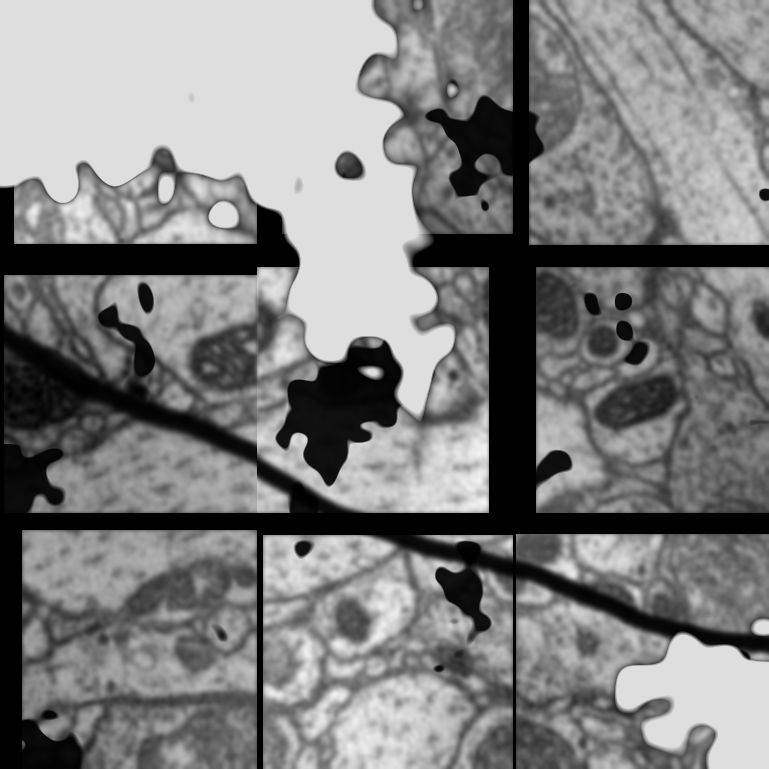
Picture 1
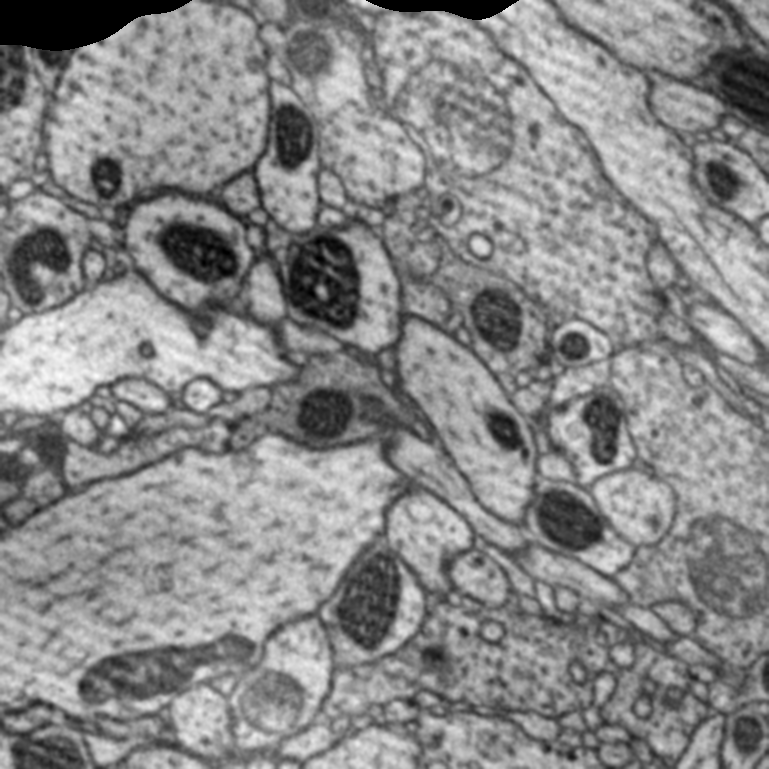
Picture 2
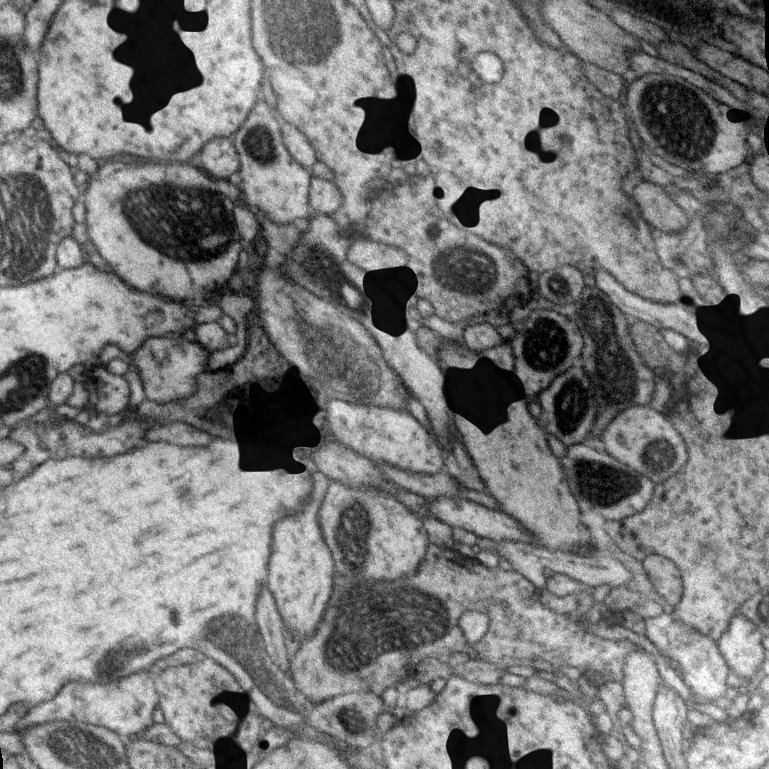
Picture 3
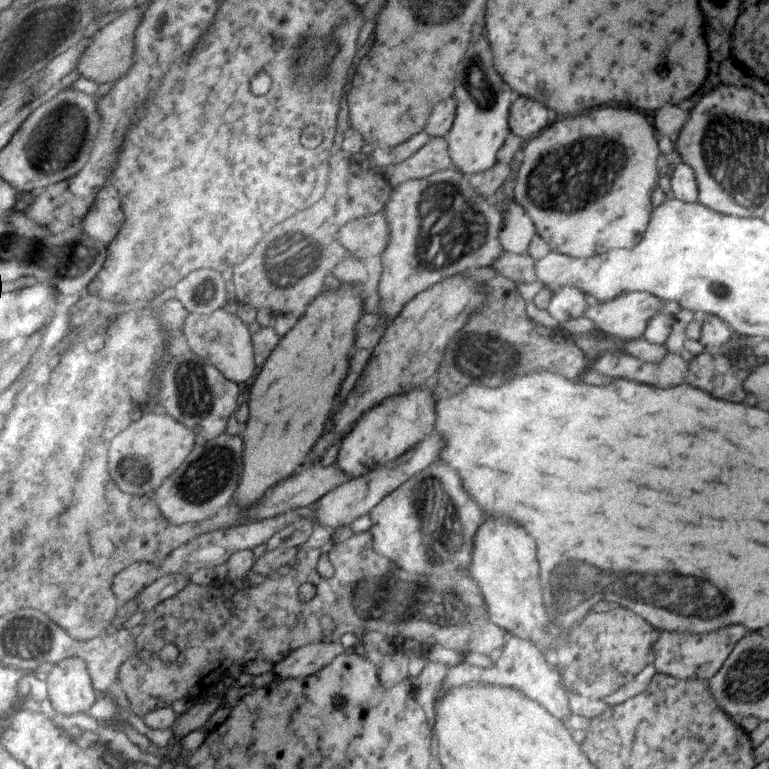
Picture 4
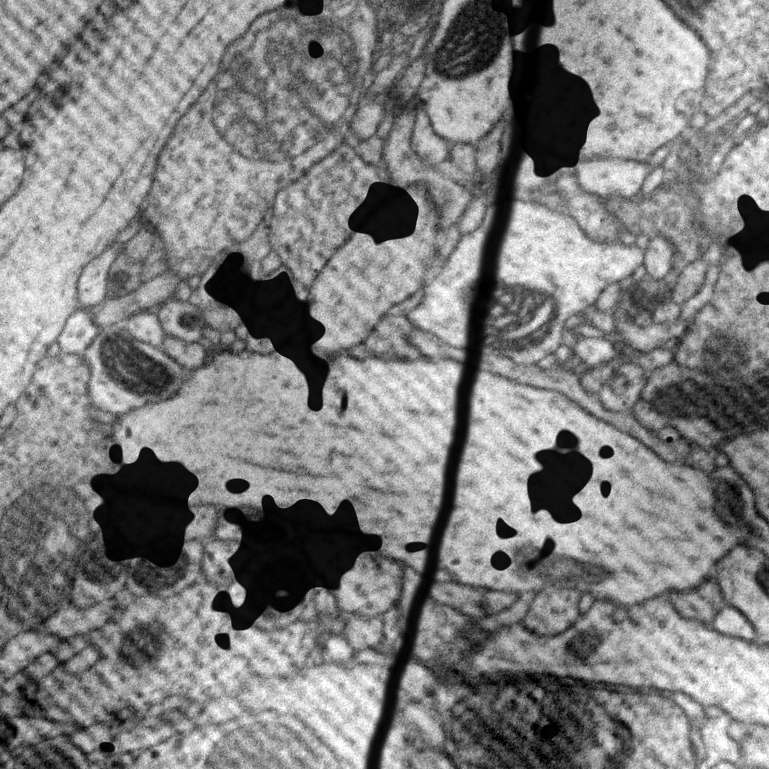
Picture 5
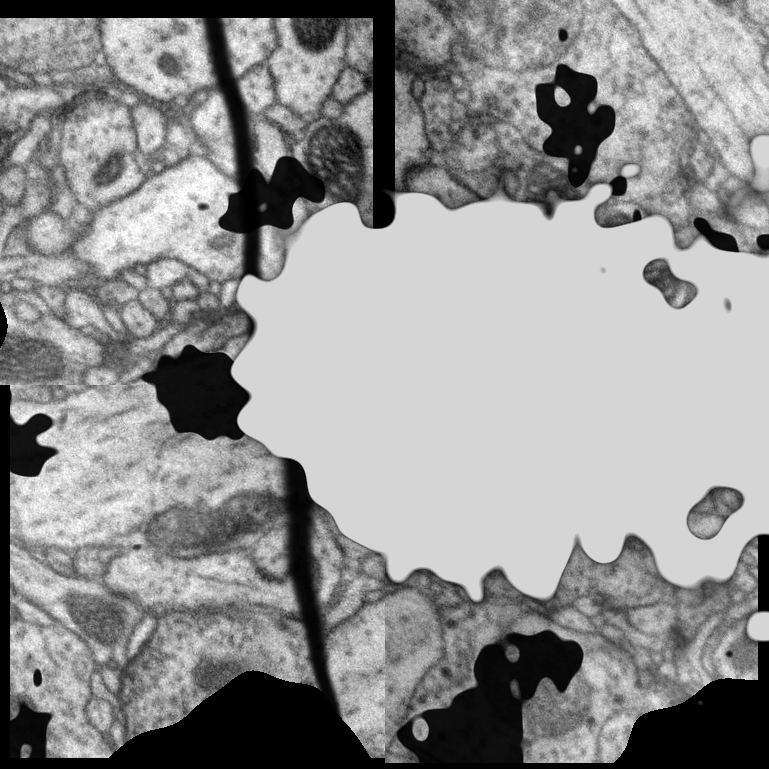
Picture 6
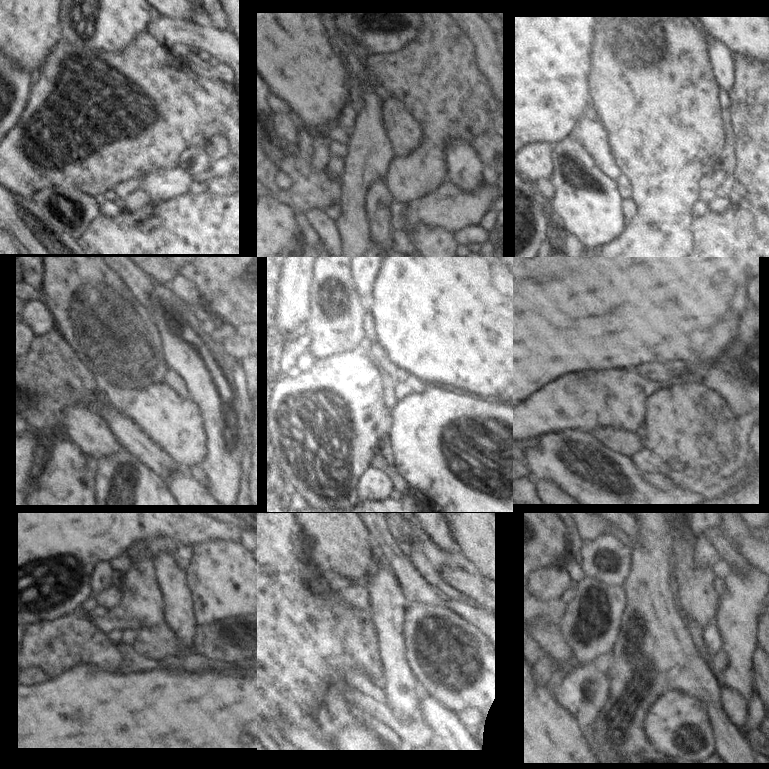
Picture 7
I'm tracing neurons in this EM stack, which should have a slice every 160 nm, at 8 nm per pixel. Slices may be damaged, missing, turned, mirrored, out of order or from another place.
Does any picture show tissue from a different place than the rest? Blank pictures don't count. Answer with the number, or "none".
none

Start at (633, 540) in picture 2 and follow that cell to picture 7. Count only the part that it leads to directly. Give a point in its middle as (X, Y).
(677, 725)

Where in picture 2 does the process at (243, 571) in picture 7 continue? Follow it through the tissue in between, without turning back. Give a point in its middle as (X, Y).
(144, 396)

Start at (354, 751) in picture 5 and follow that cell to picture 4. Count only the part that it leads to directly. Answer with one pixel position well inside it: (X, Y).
(513, 766)

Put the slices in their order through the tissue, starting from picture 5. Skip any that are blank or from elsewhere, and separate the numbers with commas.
5, 1, 6, 2, 4, 3, 7

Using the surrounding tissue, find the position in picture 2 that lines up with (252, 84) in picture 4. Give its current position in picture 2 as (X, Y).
(517, 140)

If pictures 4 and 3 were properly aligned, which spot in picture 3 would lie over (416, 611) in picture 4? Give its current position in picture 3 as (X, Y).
(390, 636)

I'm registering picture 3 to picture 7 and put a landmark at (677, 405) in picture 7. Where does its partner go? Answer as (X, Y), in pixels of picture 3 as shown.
(187, 691)

